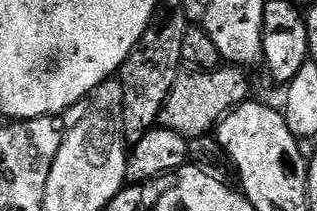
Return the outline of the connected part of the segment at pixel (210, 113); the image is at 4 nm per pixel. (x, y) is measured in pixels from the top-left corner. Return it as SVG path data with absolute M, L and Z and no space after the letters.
M223 67L211 73L200 73L197 71L179 72L178 78L174 80L172 91L162 108L162 116L160 118L161 128L176 131L181 137L187 139L202 137L209 129L211 132L223 117L230 114L237 105L244 104L251 96L250 81L248 78L242 77L242 73L243 70L238 67Z

